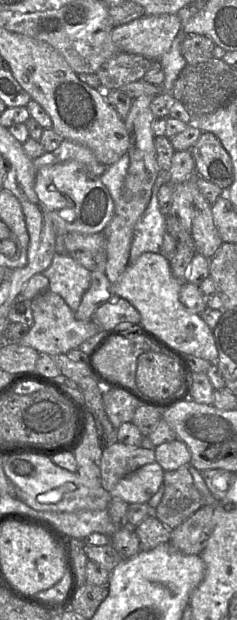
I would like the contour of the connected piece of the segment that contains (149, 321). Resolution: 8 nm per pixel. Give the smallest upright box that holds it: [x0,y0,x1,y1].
[115,252,218,364]

